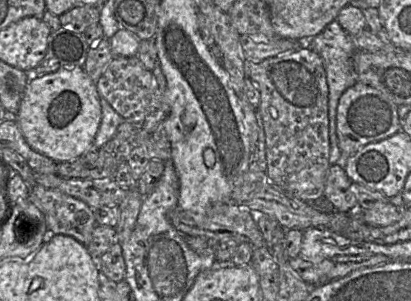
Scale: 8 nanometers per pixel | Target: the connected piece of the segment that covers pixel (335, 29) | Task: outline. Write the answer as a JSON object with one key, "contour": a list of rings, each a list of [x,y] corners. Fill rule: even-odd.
{"contour":[[[337,20],[329,23],[326,28],[318,35],[309,39],[305,44],[309,46],[312,50],[316,51],[323,59],[324,68],[326,71],[326,77],[329,87],[329,133],[330,133],[330,165],[337,164],[340,157],[343,155],[337,137],[336,129],[336,119],[337,119],[337,107],[339,104],[339,99],[343,92],[354,85],[358,80],[357,72],[353,65],[353,56],[358,50],[351,38],[340,25]]]}

